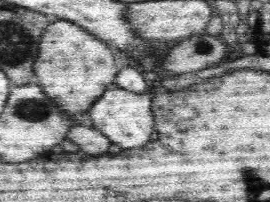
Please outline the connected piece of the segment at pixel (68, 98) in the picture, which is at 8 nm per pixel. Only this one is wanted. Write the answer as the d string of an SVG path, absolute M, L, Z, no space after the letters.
M57 19L45 28L34 62L34 72L45 95L55 100L54 104L61 107L72 122L81 113L87 112L107 88L113 86L118 68L111 50L111 46L75 23Z

